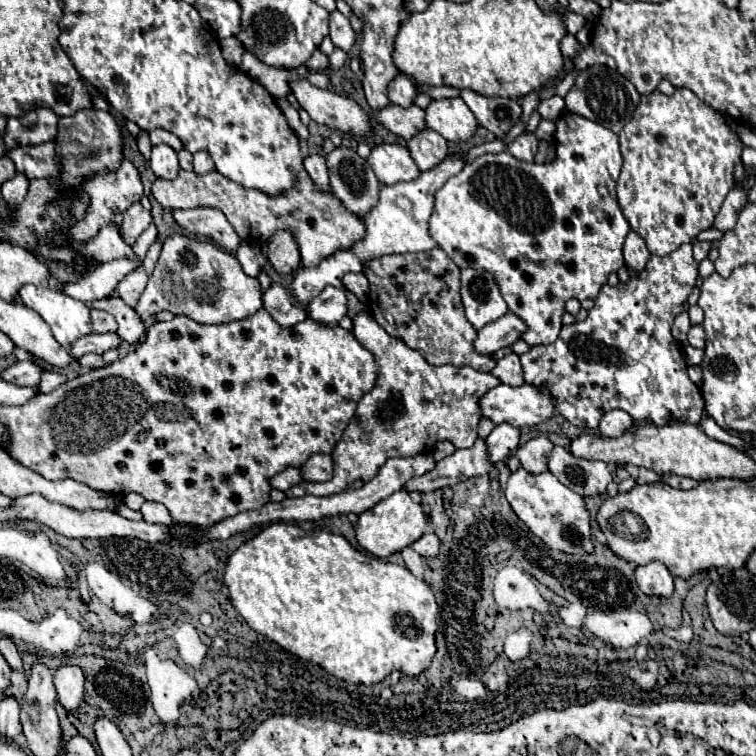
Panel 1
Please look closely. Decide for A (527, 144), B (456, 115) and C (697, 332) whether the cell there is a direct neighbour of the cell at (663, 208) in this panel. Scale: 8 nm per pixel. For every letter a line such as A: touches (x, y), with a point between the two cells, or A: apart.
A: apart
B: apart
C: apart

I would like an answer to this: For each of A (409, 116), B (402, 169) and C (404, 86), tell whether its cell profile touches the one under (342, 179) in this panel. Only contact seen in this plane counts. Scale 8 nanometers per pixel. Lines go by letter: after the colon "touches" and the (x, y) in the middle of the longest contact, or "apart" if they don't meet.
A: apart
B: touches (373, 172)
C: apart

